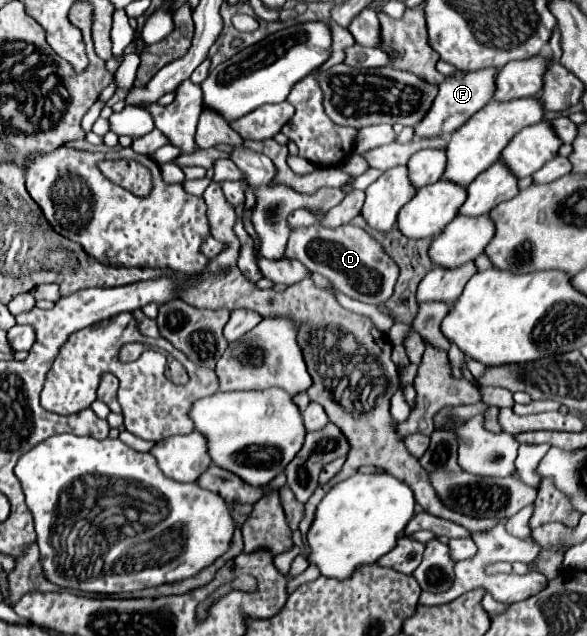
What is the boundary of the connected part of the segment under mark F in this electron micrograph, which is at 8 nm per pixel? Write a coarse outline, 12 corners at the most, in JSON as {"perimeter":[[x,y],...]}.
{"perimeter":[[498,69],[452,73],[418,137],[462,127],[496,89]]}

